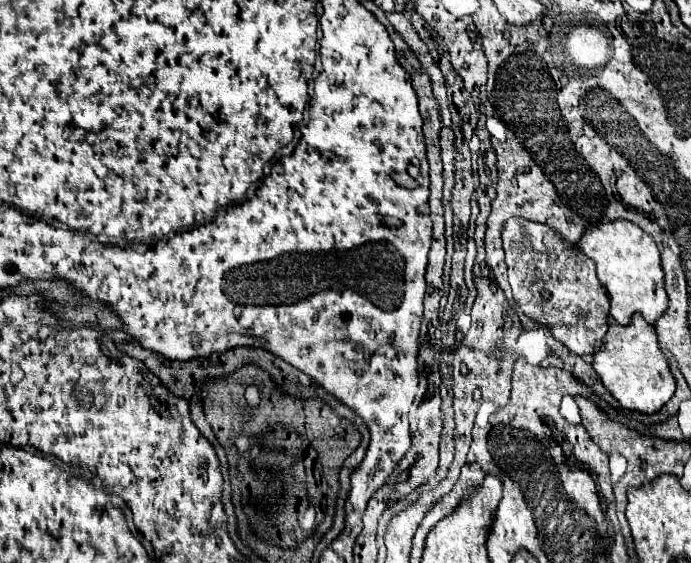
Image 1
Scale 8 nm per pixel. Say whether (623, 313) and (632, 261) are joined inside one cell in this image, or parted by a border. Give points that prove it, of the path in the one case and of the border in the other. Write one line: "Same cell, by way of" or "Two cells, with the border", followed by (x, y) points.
Same cell, by way of (623, 278)

